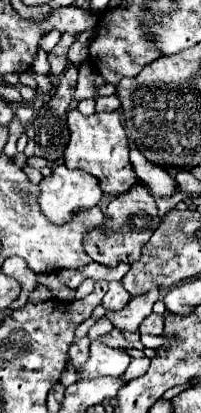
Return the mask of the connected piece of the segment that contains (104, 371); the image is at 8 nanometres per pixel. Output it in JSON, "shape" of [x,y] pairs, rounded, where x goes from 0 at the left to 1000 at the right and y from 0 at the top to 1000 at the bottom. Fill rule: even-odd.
{"shape":[[[478,821],[448,835],[438,879],[408,893],[388,893],[388,918],[438,918],[478,908],[607,908],[637,893],[647,874],[657,864],[627,845],[537,840],[507,821]]]}

